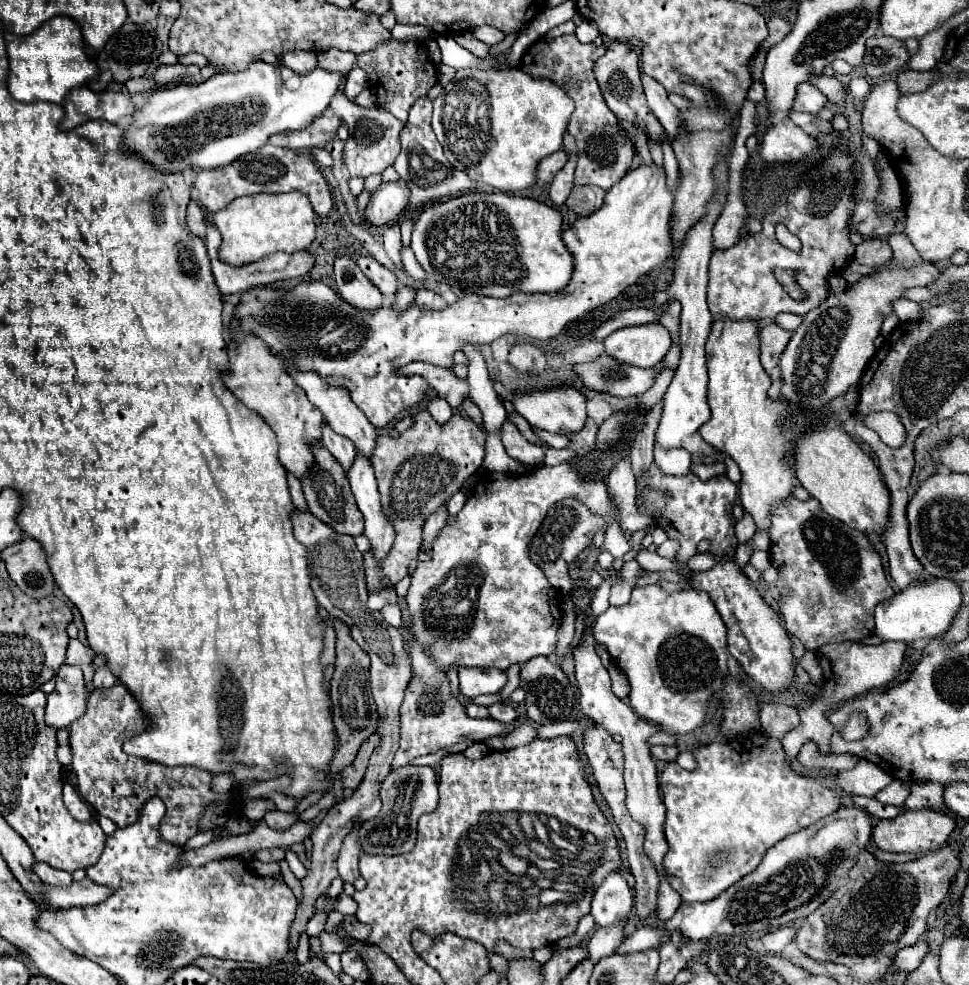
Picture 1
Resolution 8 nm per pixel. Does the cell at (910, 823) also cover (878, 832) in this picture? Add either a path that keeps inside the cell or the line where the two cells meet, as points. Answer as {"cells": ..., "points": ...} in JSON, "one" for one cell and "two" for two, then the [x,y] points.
{"cells":"one","points":[[893,829]]}

